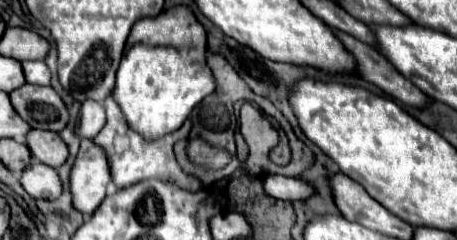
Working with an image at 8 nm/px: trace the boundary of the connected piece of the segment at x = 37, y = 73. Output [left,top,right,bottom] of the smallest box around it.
[22,60,50,84]

